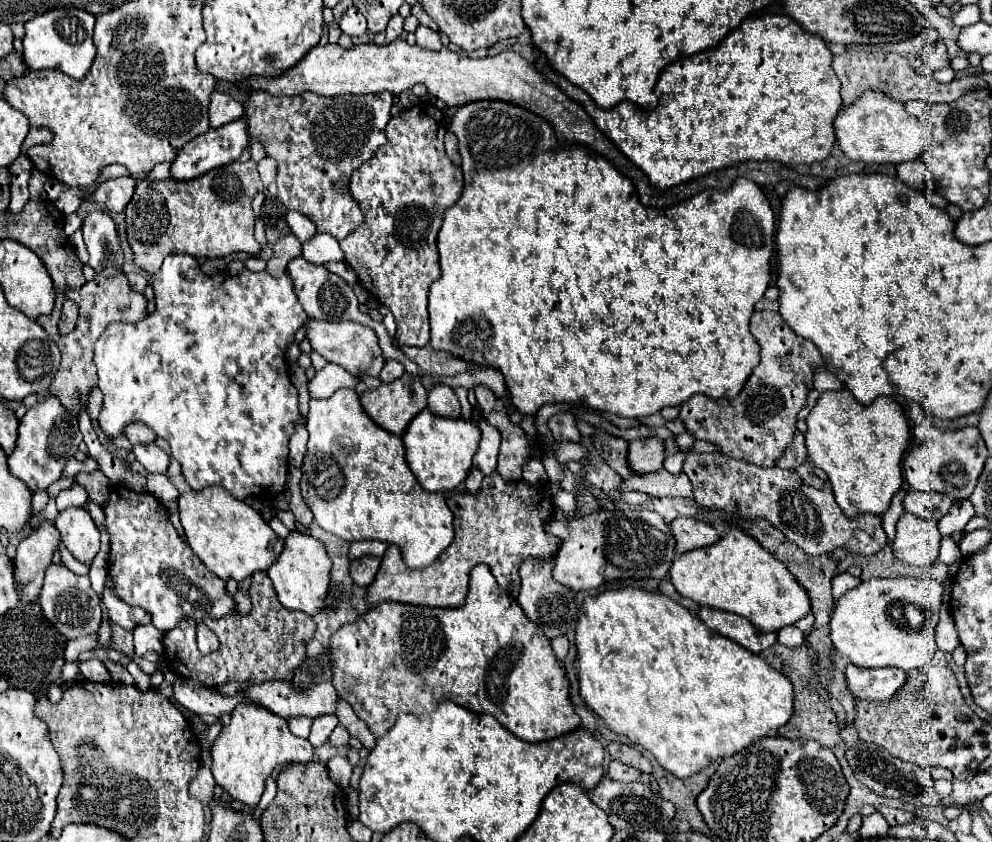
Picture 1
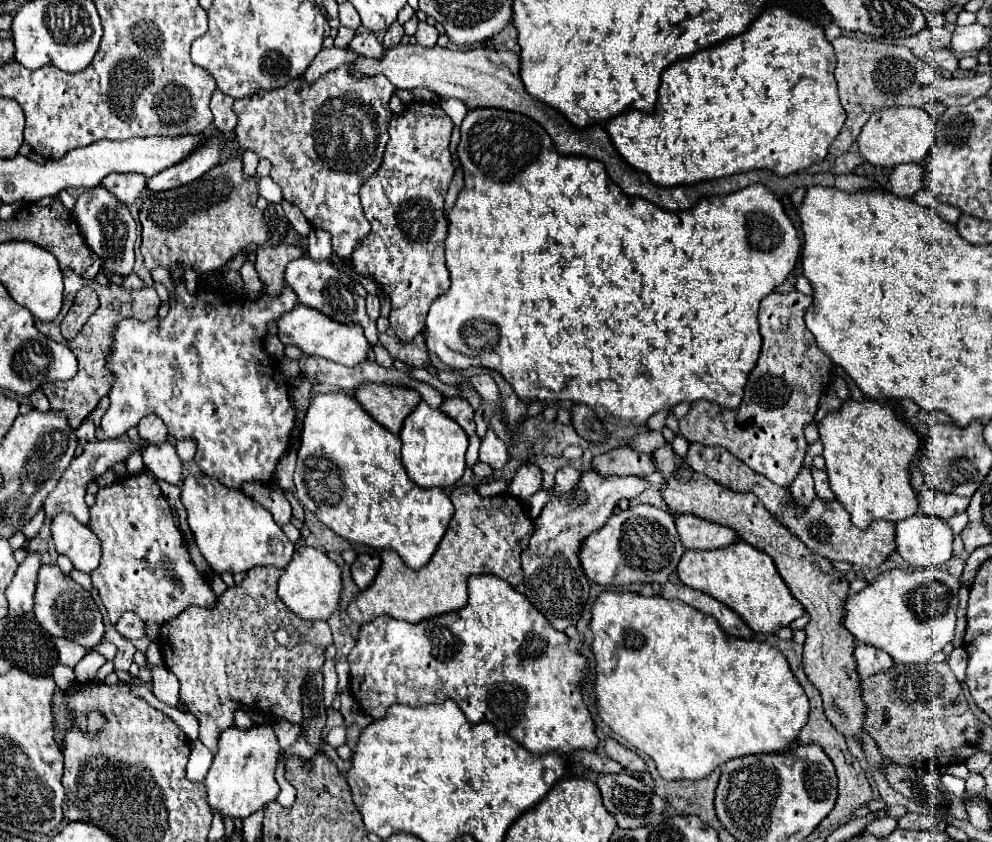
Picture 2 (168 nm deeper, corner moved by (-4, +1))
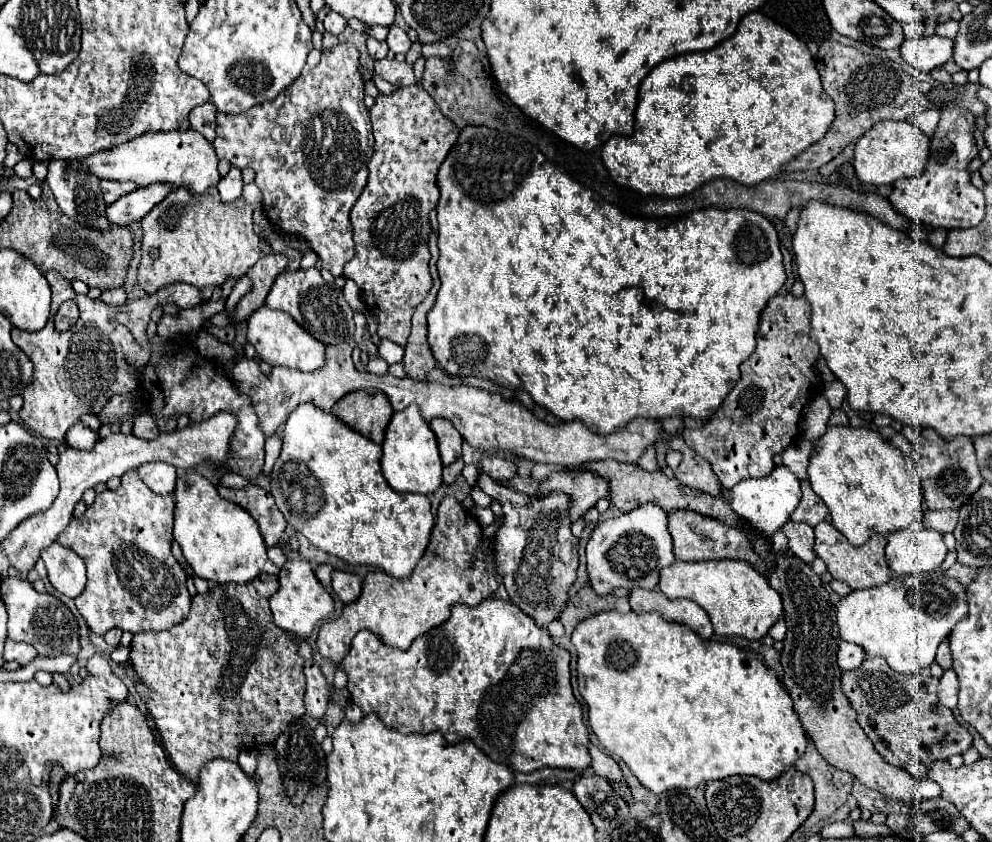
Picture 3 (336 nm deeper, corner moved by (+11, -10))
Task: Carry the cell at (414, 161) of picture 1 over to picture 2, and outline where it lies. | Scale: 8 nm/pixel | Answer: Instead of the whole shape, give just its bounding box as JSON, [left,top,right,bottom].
[352,103,454,341]

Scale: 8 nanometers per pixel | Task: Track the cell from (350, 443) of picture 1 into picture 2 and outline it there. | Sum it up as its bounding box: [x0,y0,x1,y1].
[294,393,454,569]

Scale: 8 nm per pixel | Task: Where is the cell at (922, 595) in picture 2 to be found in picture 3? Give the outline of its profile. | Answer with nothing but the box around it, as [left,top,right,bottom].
[837,570,967,674]

